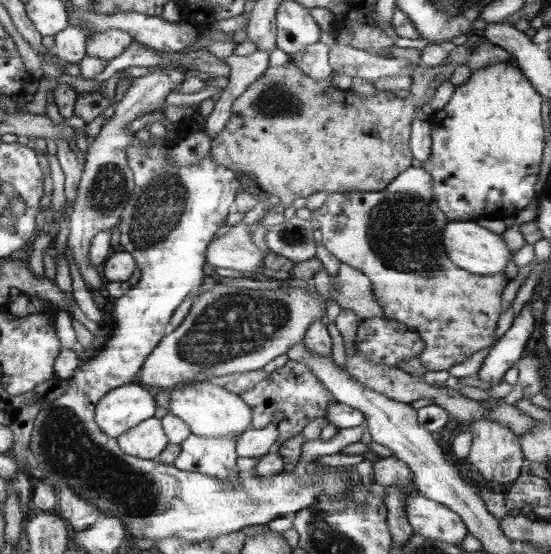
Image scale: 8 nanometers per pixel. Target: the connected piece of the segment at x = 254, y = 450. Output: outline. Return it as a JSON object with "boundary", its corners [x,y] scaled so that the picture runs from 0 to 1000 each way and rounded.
{"boundary":[[[501,744],[494,762],[483,773],[465,776],[454,773],[430,789],[430,819],[439,827],[472,827],[495,810],[506,792],[505,762],[512,756],[512,744]]]}

